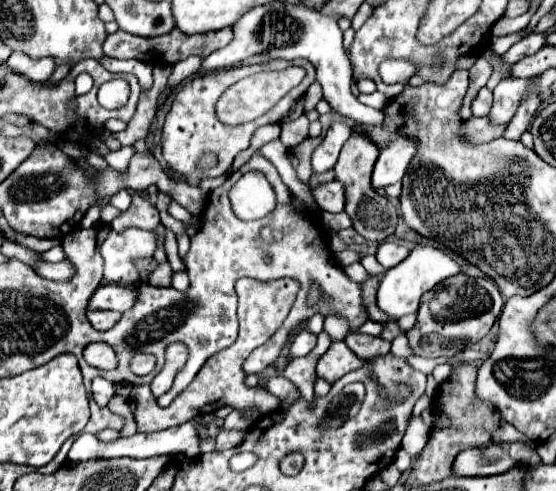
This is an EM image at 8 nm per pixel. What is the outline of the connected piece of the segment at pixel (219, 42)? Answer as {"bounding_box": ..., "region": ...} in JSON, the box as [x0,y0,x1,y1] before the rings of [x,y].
{"bounding_box":[104,28,232,64],"region":[[[222,28],[216,32],[206,32],[206,34],[182,34],[180,30],[172,30],[168,34],[156,36],[156,38],[140,38],[140,36],[132,36],[124,30],[116,30],[114,34],[108,34],[106,42],[104,42],[104,54],[112,56],[112,58],[136,58],[142,62],[152,62],[152,64],[176,64],[188,56],[208,56],[214,50],[224,48],[228,42],[232,40],[232,28]]]}

